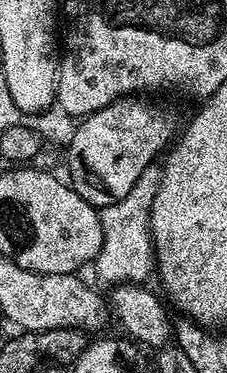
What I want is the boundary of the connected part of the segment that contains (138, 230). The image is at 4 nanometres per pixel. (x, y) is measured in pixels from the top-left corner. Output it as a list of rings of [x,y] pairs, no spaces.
[[[158,164],[145,167],[141,177],[133,183],[125,199],[117,203],[102,206],[99,214],[103,242],[99,254],[93,262],[93,270],[107,287],[114,287],[124,282],[143,283],[153,273],[153,246],[151,244],[151,208],[157,195],[157,187],[163,178]]]

